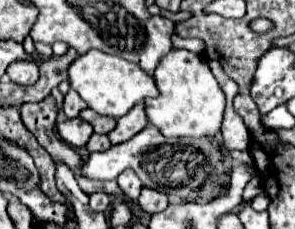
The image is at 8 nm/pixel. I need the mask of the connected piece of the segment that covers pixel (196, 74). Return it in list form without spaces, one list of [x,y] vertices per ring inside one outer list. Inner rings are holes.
[[[172,49],[160,61],[154,81],[158,87],[158,97],[146,99],[146,115],[164,137],[220,137],[226,95],[202,55],[184,49]]]

